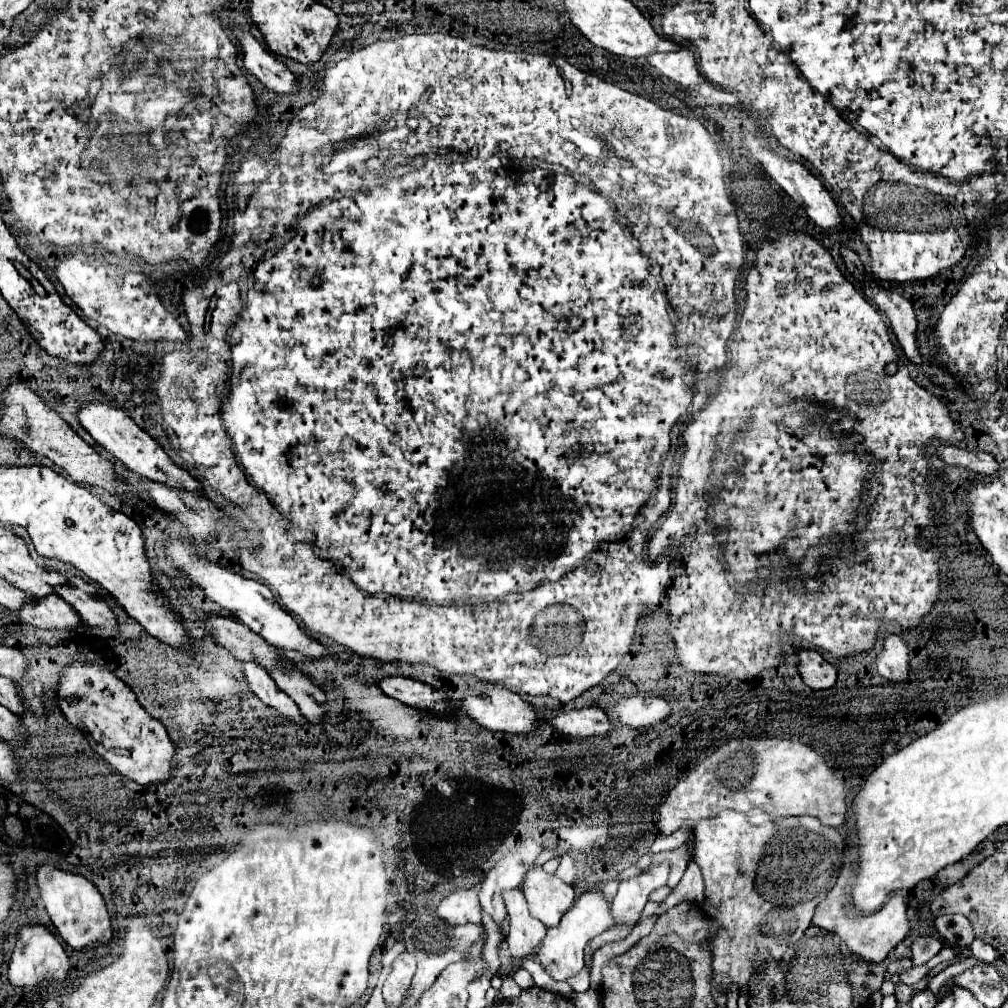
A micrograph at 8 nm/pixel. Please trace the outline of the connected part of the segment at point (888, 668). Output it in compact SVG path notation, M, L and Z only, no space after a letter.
M884 635L882 649L876 655L876 669L888 681L902 681L908 675L908 647L900 635Z

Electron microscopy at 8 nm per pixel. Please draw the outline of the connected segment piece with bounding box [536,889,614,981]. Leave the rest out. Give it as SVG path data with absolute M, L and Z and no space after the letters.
M588 889L580 897L576 897L574 905L568 909L568 913L562 917L560 925L550 927L538 953L536 959L542 963L542 967L558 981L568 979L570 975L578 973L584 965L584 947L590 939L606 931L610 925L614 925L612 917L612 901L606 897L604 891L600 889Z

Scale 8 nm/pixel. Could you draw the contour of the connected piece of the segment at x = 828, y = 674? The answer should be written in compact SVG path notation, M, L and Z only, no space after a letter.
M794 647L798 657L798 673L810 689L828 689L836 683L836 669L818 651Z

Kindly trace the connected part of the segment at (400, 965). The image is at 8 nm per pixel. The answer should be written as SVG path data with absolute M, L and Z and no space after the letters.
M400 953L394 963L392 963L392 973L388 975L382 993L384 993L384 1001L388 1005L400 1005L400 997L404 993L404 989L410 987L410 981L414 977L416 971L416 959L410 953Z

